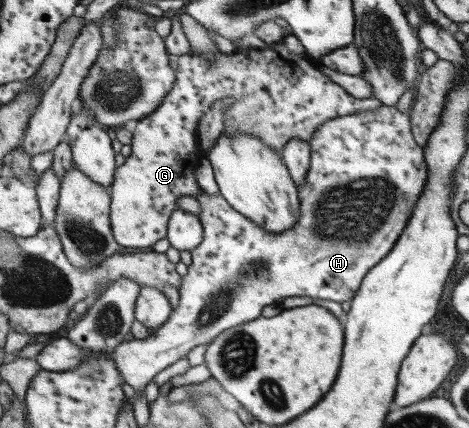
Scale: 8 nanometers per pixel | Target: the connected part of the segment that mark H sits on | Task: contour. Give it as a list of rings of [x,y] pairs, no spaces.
[[[381,105],[377,110],[361,111],[360,113],[332,118],[325,121],[324,124],[317,129],[313,141],[310,142],[312,146],[312,165],[306,176],[307,181],[299,188],[301,218],[299,218],[299,222],[297,222],[291,230],[285,230],[285,232],[281,232],[281,234],[263,230],[261,226],[257,226],[255,222],[251,222],[251,219],[245,218],[245,216],[241,215],[241,211],[231,206],[229,201],[221,193],[211,195],[207,194],[205,190],[201,191],[196,196],[196,200],[200,203],[200,220],[205,230],[205,240],[201,242],[199,248],[195,248],[192,252],[192,263],[188,266],[187,274],[183,276],[181,289],[178,290],[180,299],[176,310],[174,309],[172,317],[161,328],[152,330],[150,336],[147,338],[134,338],[131,341],[125,341],[111,353],[111,360],[120,368],[126,382],[134,388],[135,394],[143,392],[145,386],[155,378],[157,372],[165,370],[167,366],[175,364],[177,360],[187,358],[189,351],[193,350],[196,346],[201,346],[201,344],[209,345],[219,336],[219,334],[224,332],[224,330],[263,317],[263,311],[267,305],[275,303],[281,304],[282,300],[295,296],[313,296],[313,298],[333,300],[334,307],[340,302],[351,302],[364,284],[364,278],[367,277],[367,273],[384,261],[384,259],[395,249],[399,237],[405,232],[405,228],[409,226],[410,212],[419,196],[417,190],[421,190],[426,181],[427,171],[425,161],[423,160],[423,156],[419,154],[419,148],[417,148],[415,138],[411,138],[412,132],[409,132],[410,120],[407,112],[401,113],[394,106]]]

